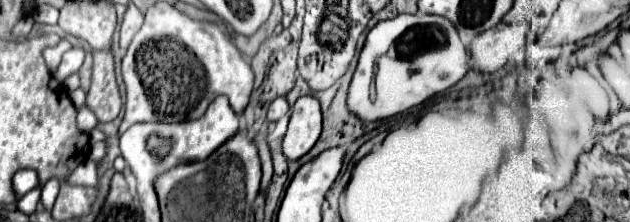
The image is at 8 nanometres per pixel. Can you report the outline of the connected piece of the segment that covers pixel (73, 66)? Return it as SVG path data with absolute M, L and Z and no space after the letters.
M73 47L71 51L67 51L65 55L63 55L63 61L61 61L61 65L57 67L57 71L53 73L61 83L65 83L65 79L69 77L69 75L73 75L73 73L77 73L79 71L79 67L83 65L83 57L85 57L85 51L81 49L81 47Z

